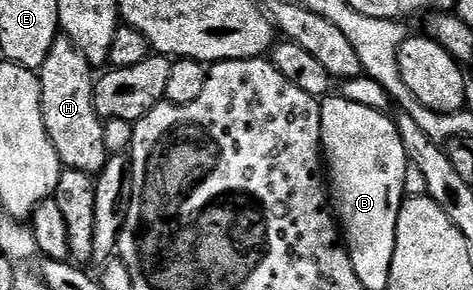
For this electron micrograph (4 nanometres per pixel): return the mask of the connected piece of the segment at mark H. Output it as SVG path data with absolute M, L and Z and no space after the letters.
M58 36L46 60L40 65L38 73L42 88L42 120L46 124L50 144L54 144L54 152L58 152L61 167L99 176L102 168L108 163L110 155L106 148L106 136L104 135L105 119L100 118L94 108L94 88L97 75L94 73L90 60L82 56L82 52L69 38Z

